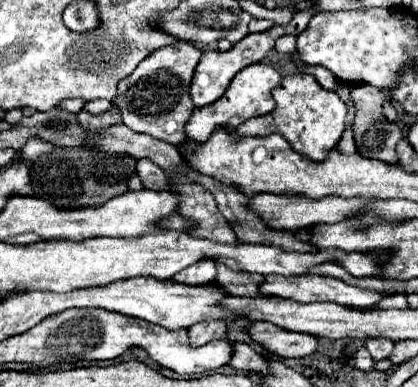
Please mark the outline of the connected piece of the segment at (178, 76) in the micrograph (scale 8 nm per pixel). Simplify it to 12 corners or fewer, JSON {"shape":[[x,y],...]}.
{"shape":[[173,42],[117,86],[123,124],[185,142],[203,52]]}

